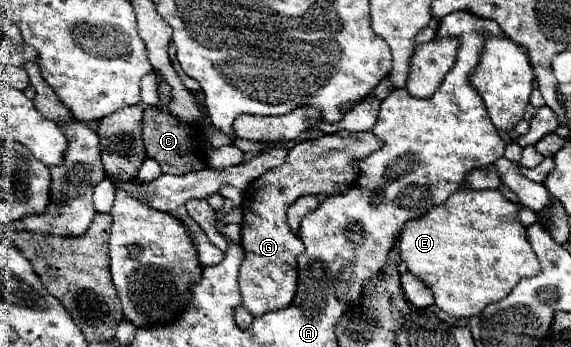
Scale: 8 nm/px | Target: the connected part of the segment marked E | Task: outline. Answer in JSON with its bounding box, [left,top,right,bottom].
[401,188,541,320]

